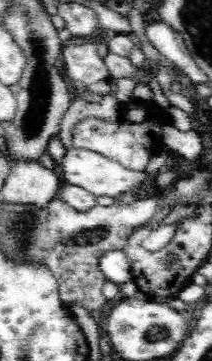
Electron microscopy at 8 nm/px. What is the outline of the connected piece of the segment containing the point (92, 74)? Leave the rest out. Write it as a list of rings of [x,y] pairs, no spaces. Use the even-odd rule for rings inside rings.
[[[95,41],[64,46],[61,57],[67,77],[73,82],[82,81],[89,85],[105,80],[109,75],[105,66],[106,58],[97,52]]]

